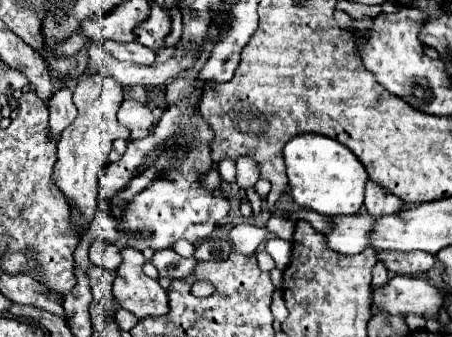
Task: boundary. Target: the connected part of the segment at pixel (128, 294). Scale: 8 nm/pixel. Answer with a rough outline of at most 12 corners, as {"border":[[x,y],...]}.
{"border":[[124,248],[114,298],[136,318],[168,312],[168,292]]}

